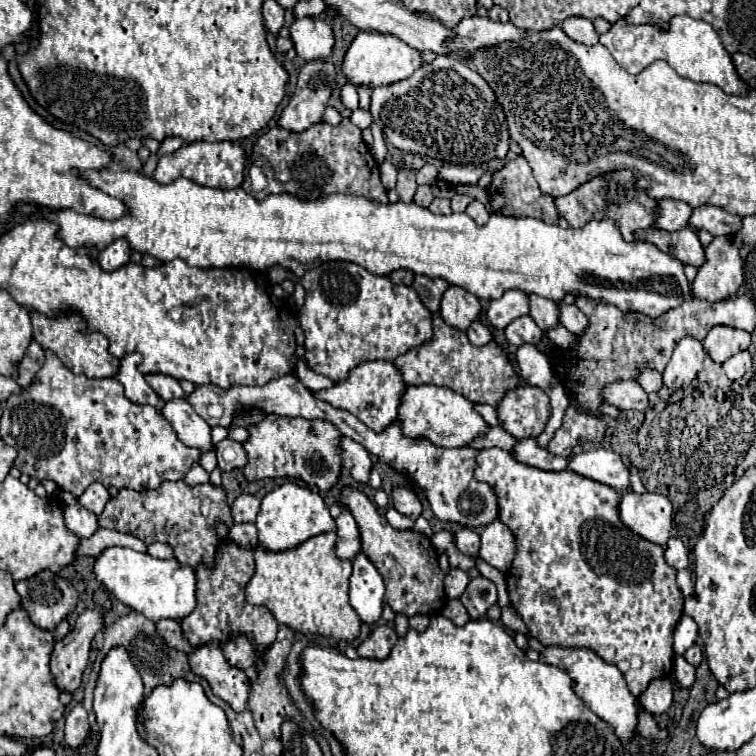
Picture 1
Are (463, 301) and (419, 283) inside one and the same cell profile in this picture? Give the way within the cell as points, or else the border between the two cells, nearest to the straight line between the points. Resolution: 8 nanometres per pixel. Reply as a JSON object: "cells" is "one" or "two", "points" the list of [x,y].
{"cells":"two","points":[[439,312],[441,298],[443,297],[445,290],[447,290],[447,288],[450,285]]}

